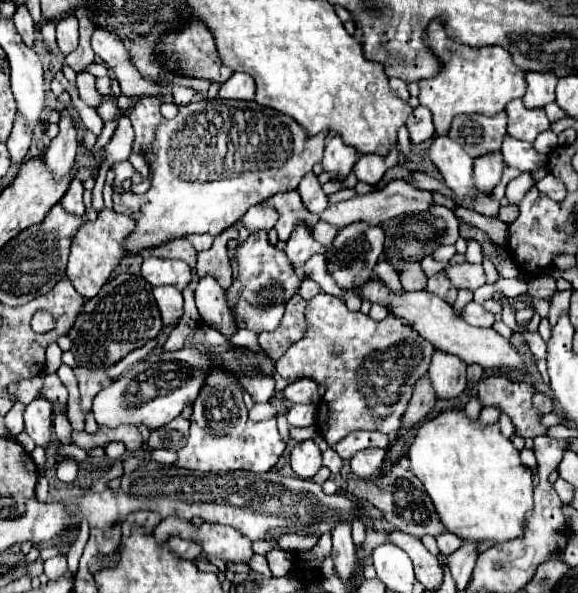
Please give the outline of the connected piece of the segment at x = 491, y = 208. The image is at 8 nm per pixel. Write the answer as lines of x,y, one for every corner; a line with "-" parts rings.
477,191
477,195
481,195
481,203
477,203
477,207
473,207
473,209
477,209
477,213
485,213
489,217
497,217
499,203
493,203
485,193
479,193

